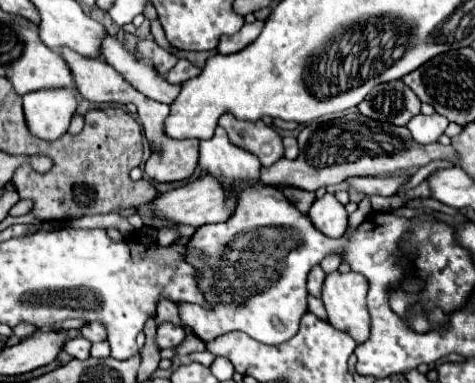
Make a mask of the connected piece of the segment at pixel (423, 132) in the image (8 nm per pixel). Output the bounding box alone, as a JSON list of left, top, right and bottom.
[407,113,449,145]

